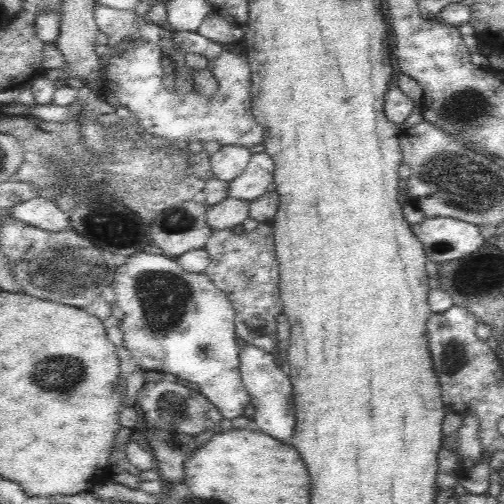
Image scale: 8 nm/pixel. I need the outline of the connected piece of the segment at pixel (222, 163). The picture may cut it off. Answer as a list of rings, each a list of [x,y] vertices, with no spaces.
[[[221,146],[216,154],[209,156],[211,171],[218,180],[230,182],[240,176],[253,153],[244,146]]]

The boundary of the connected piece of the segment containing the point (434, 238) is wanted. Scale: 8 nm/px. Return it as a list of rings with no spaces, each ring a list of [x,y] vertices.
[[[425,217],[412,230],[423,244],[427,260],[438,266],[471,256],[486,243],[478,225],[456,218]]]

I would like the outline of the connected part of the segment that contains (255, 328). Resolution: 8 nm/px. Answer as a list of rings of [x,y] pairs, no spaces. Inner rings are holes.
[[[260,223],[254,232],[230,228],[213,230],[203,248],[209,254],[205,274],[218,290],[226,294],[236,311],[235,331],[238,339],[274,354],[278,344],[277,316],[283,313],[283,302],[278,286],[279,262],[270,223]]]

